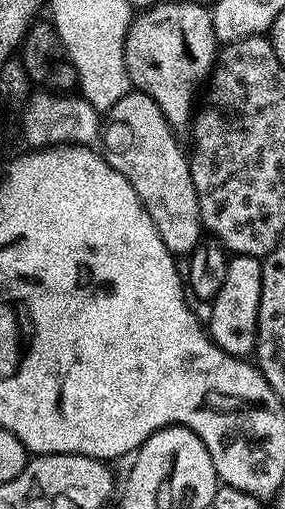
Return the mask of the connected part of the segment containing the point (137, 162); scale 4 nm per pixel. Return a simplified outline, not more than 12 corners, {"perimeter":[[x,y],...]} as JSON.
{"perimeter":[[111,107],[102,123],[104,160],[138,193],[146,213],[182,217],[165,241],[197,250],[200,206],[185,148],[134,137]]}

